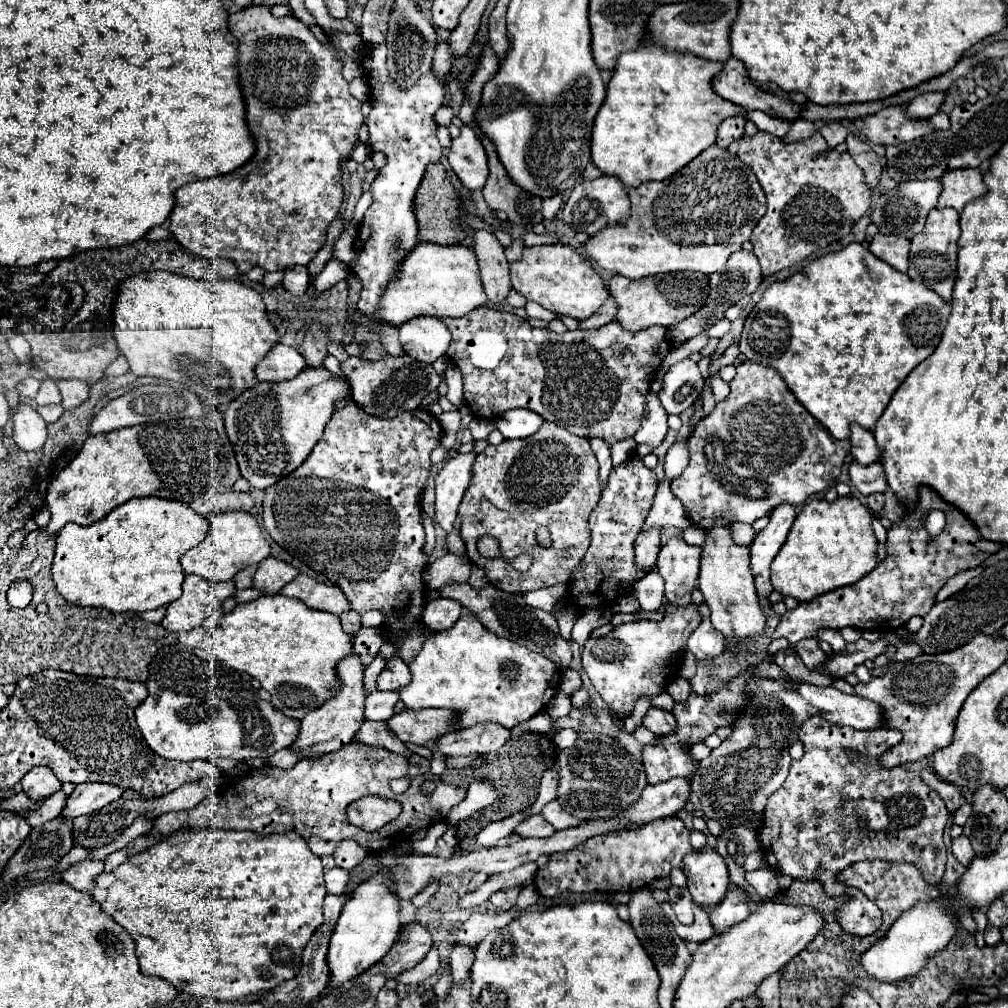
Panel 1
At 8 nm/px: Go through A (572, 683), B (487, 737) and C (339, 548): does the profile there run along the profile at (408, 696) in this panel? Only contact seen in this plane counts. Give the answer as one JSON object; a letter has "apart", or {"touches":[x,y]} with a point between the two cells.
{"A":{"touches":[559,680]},"B":{"touches":[488,721]},"C":{"touches":[419,652]}}

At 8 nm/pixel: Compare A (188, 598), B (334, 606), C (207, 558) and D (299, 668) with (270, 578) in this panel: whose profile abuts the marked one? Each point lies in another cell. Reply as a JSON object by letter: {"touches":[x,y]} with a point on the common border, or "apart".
{"A":"apart","B":{"touches":[287,583]},"C":{"touches":[262,559]},"D":{"touches":[271,594]}}

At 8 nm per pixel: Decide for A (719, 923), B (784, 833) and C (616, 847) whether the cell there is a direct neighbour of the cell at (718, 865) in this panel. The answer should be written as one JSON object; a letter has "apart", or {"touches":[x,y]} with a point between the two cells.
{"A":{"touches":[722,899]},"B":"apart","C":{"touches":[683,857]}}

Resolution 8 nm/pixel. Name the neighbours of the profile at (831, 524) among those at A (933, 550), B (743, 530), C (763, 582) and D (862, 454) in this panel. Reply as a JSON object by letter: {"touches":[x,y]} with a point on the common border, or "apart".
{"A":{"touches":[840,587]},"B":"apart","C":{"touches":[777,553]},"D":"apart"}

